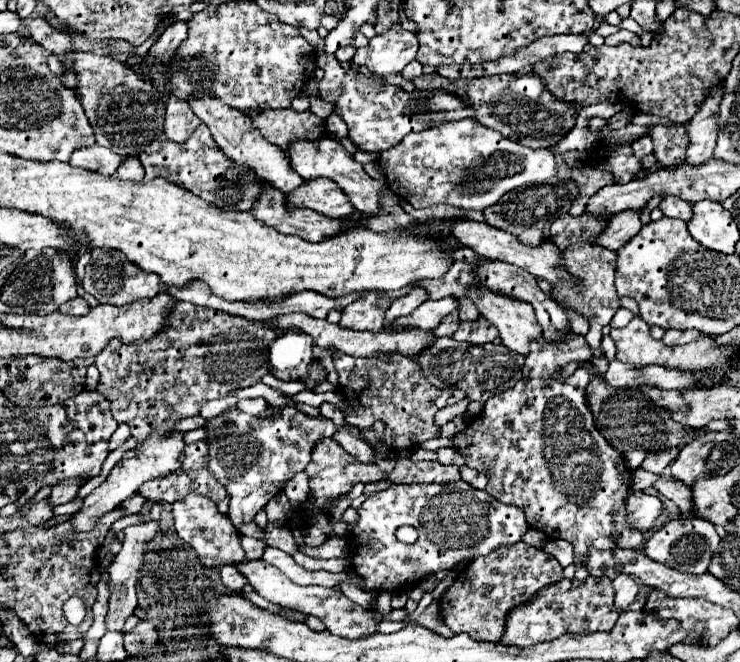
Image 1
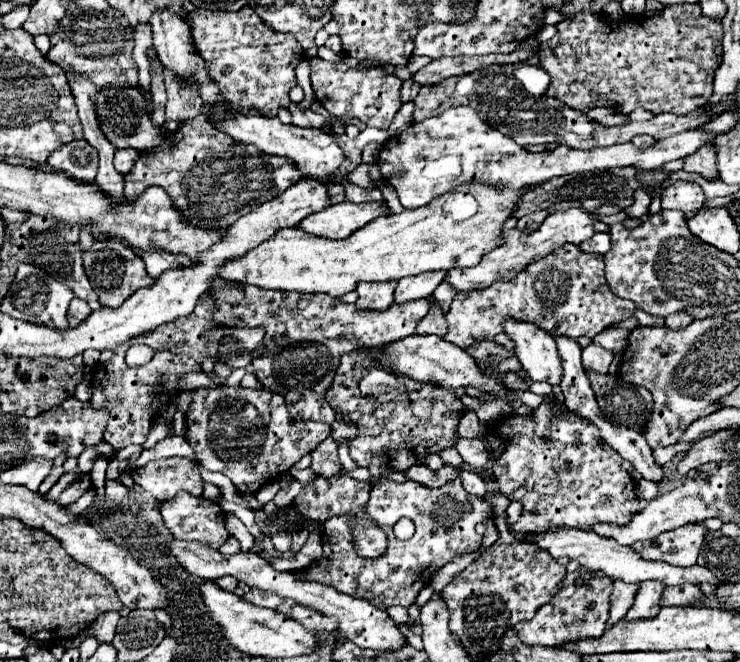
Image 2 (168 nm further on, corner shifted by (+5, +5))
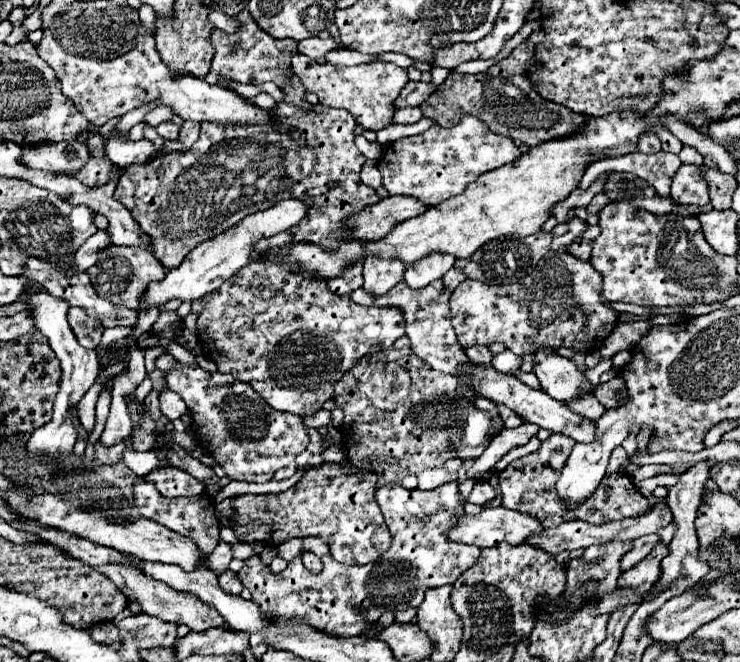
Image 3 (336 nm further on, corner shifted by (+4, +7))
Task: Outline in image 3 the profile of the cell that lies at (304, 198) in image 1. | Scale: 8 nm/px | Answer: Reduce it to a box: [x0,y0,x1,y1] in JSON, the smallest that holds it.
[142,199,308,307]

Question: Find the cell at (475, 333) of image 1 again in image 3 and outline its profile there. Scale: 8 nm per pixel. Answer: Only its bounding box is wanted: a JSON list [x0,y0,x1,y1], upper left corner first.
[450,251,618,355]

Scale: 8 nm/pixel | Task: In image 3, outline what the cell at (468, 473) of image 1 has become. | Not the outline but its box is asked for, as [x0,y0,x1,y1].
[468,483,498,507]

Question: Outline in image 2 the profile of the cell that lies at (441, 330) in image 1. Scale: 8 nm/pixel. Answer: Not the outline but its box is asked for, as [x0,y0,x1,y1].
[433,283,455,311]

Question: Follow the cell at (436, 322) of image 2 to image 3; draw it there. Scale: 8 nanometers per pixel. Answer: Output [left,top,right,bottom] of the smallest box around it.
[350,279,472,387]

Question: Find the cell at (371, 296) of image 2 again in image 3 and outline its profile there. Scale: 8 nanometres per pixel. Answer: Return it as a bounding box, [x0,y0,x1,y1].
[364,257,406,295]

